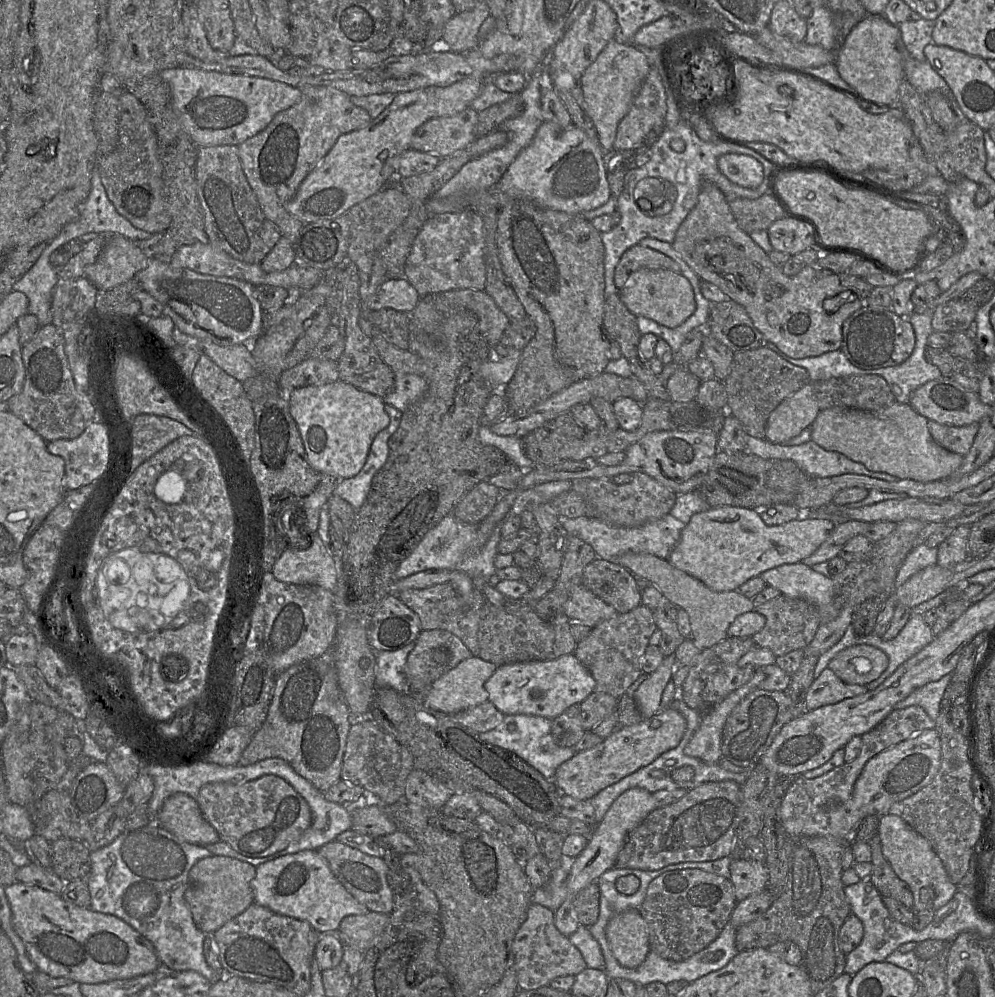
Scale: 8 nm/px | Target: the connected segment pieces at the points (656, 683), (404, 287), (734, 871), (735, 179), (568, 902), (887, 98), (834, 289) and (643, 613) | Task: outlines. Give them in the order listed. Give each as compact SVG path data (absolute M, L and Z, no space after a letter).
M674 653L664 657L659 667L644 681L634 694L634 700L643 717L648 719L660 710L663 691L672 679L672 669L675 662Z
M405 277L388 278L370 300L369 310L394 309L411 313L420 300L420 294Z
M734 859L730 872L737 902L767 888L769 872L762 862Z
M726 153L718 158L721 173L732 183L742 187L754 187L763 181L761 164L745 154Z
M632 788L619 796L613 802L603 820L594 826L588 836L587 846L572 862L567 878L566 899L554 912L555 926L564 936L569 937L572 935L580 925L574 911L574 901L578 893L589 884L596 882L604 872L614 868L618 854L623 848L629 832L657 808L652 793L643 788Z
M867 15L857 23L835 52L835 66L840 77L862 98L872 103L898 102L898 92L905 74L902 65L903 42L898 25L888 22L883 15Z
M703 182L698 201L680 224L672 247L701 280L714 284L729 299L742 305L765 339L791 358L820 356L840 350L844 322L866 303L867 298L856 295L843 303L849 295L840 298L846 289L841 285L841 276L831 270L806 266L795 276L785 275L782 267L772 263L768 254L739 227L725 195L712 182Z
M640 605L626 613L616 613L591 628L589 635L577 642L574 655L588 669L596 681L596 692L609 694L617 699L642 674L641 659L649 645L651 635L657 627L653 611Z

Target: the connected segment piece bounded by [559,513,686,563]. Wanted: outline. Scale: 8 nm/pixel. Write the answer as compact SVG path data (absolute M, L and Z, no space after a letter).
M667 514L664 517L647 522L637 527L616 527L598 520L594 517L582 516L578 518L567 518L559 516L559 523L562 525L568 536L576 536L589 544L597 558L616 563L616 559L626 552L651 554L661 559L669 557L680 539L685 523Z

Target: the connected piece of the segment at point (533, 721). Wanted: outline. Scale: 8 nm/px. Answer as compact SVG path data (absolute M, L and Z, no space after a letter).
M505 715L503 722L495 729L478 733L489 744L508 750L539 771L547 780L553 780L557 768L577 752L573 747L559 747L551 736L552 720L531 715Z

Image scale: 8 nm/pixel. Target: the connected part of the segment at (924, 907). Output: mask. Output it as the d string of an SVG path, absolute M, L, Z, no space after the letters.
M892 814L879 817L877 834L881 840L884 857L913 893L912 910L917 915L937 912L952 899L957 892L957 886L951 881L943 862L927 839L912 829L901 817Z

